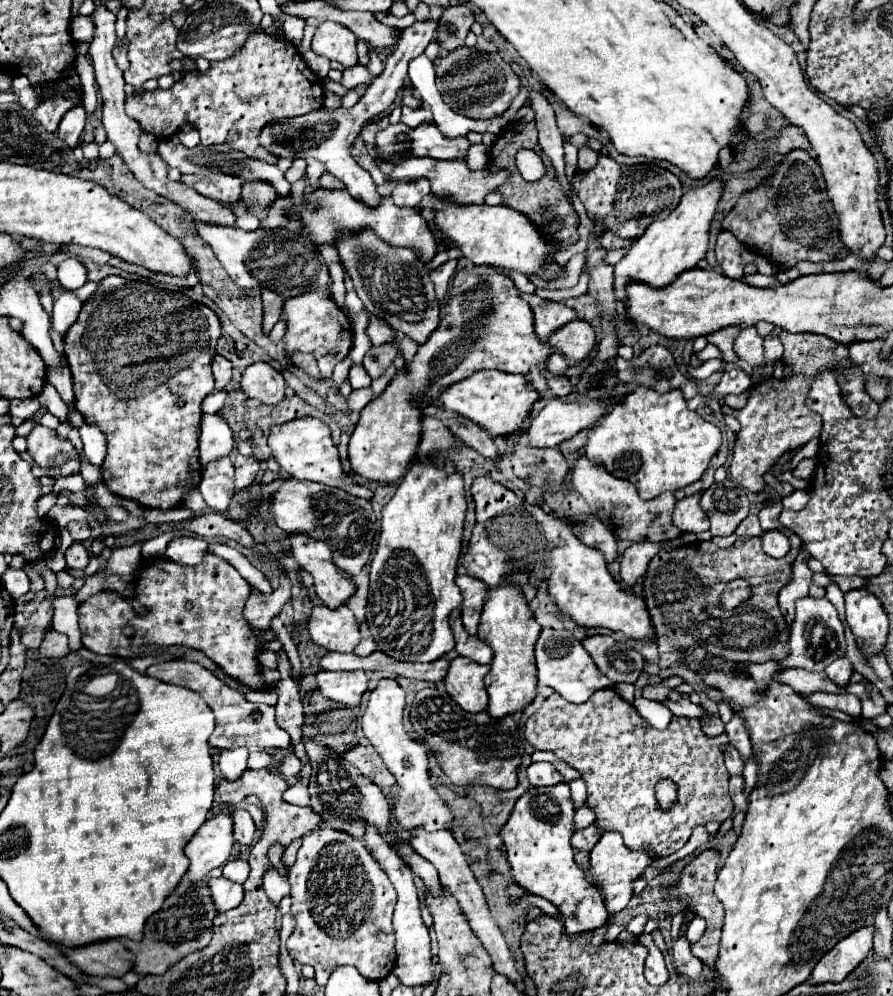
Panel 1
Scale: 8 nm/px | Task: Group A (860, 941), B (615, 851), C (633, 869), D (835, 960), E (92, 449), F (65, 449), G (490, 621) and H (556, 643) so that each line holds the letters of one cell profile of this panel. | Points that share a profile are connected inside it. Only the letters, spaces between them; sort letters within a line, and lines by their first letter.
A D
B C
E
F
G
H

